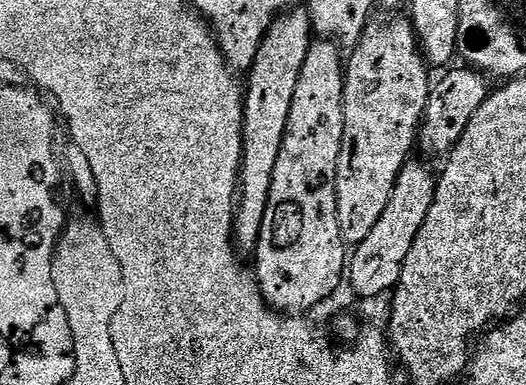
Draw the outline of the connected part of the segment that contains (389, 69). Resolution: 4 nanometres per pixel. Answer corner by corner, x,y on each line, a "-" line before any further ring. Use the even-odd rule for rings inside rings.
392,16
389,22
373,21
364,30
364,34
360,38
359,44
351,47
349,56
346,58
346,69
344,71
344,131
342,132
342,148
338,156
338,164
336,165
336,199
338,200
338,228
340,235
344,237
345,243
349,247
355,248
359,242
366,240
366,236
370,236
374,224
378,224
378,219
382,217
382,212
386,209
386,204
390,200
390,192
394,192
396,187
396,177
404,163
409,161
408,154
418,142
418,131
420,129
420,120
424,116
426,108
426,100
430,89
430,73
429,67
426,65
424,55
420,52
420,47
416,41
416,33
412,27
411,21
407,17
396,18
400,16

